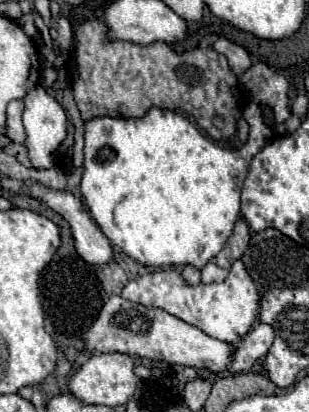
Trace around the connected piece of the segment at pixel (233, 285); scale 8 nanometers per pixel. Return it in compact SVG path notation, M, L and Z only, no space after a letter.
M241 261L233 263L225 281L211 283L211 285L203 285L203 283L195 285L195 287L185 285L179 269L147 273L147 275L141 275L141 277L129 281L123 287L121 297L127 301L133 301L133 303L141 303L145 307L165 309L167 313L183 319L185 323L199 327L203 333L207 333L219 341L231 343L231 345L237 345L251 331L253 323L259 317L259 301L261 301L259 291Z

